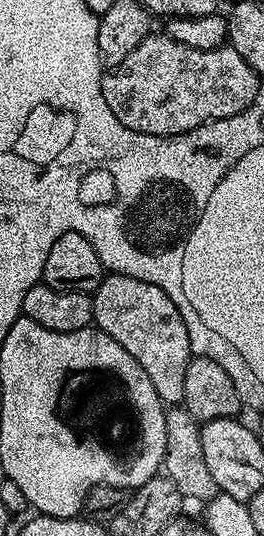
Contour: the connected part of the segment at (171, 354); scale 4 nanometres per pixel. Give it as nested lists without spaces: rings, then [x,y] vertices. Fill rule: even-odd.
[[[104,274],[101,285],[91,295],[91,318],[94,326],[105,332],[141,369],[145,369],[153,389],[157,389],[157,397],[165,405],[182,404],[185,397],[185,369],[189,369],[189,361],[193,357],[189,345],[189,329],[185,329],[185,321],[169,301],[169,293],[165,289],[157,289],[157,285],[149,285],[149,281],[141,281],[128,275]]]

